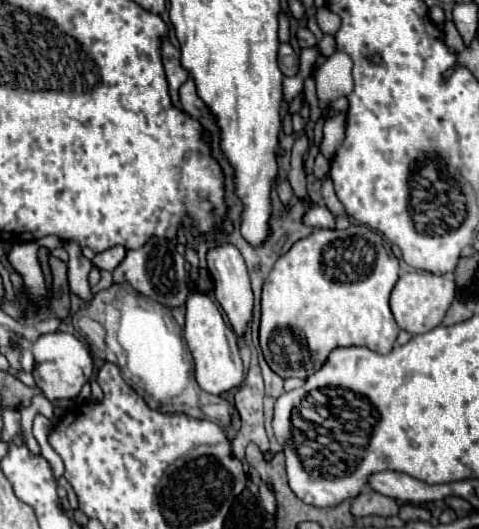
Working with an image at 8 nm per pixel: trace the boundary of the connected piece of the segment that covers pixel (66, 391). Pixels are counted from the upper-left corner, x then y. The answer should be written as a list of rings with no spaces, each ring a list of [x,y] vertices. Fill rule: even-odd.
[[[52,332],[52,334],[42,334],[34,346],[32,346],[34,358],[36,358],[36,368],[34,368],[34,378],[38,388],[44,392],[44,396],[52,400],[60,398],[76,398],[82,390],[82,386],[90,380],[94,372],[94,362],[90,356],[90,350],[70,332]]]

